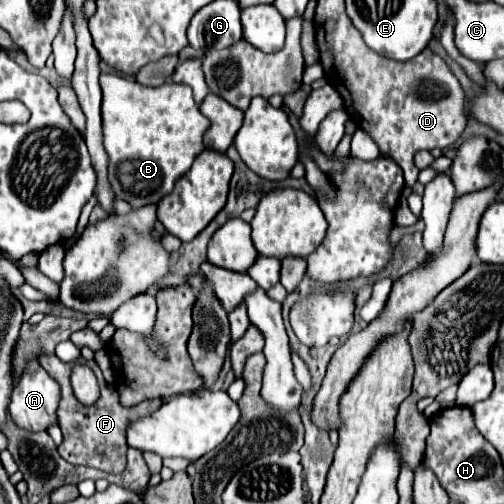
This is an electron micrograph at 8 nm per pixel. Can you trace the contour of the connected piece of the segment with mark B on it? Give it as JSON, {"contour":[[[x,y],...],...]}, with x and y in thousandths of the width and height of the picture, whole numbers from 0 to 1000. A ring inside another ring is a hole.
{"contour":[[[198,147],[198,175],[206,187],[202,262],[214,306],[214,361],[230,393],[250,397],[262,413],[313,405],[405,298],[401,270],[417,242],[397,226],[377,171],[333,163],[294,175],[234,147]]]}

